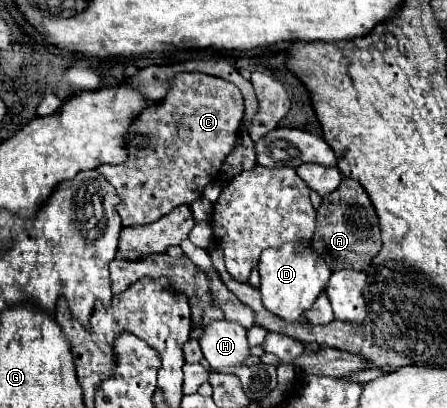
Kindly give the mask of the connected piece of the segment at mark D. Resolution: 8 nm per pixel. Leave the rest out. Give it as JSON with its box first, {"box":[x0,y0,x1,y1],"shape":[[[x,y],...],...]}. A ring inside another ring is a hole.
{"box":[258,241,332,321],"shape":[[[294,241],[284,243],[278,249],[266,249],[260,257],[258,269],[264,307],[286,321],[304,321],[304,311],[312,307],[332,275],[330,265],[318,257],[310,241]]]}

